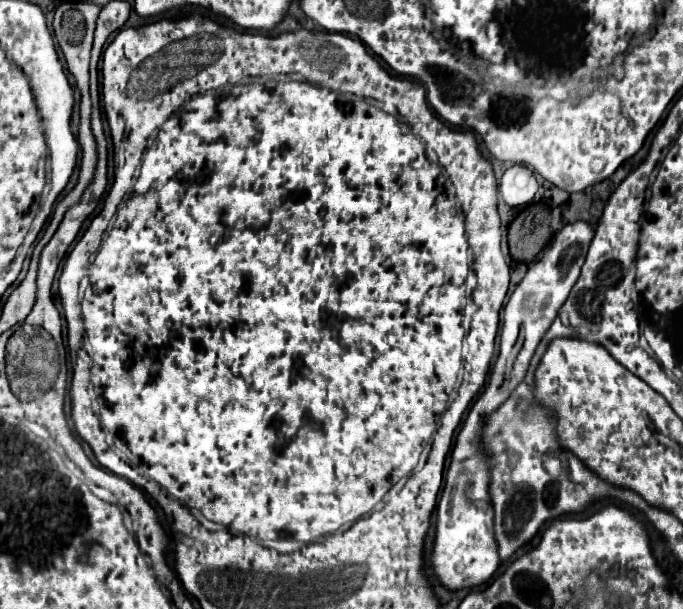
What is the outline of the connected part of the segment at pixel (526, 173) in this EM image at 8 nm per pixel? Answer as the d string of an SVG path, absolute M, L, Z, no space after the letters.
M514 164L500 180L500 196L512 208L530 206L538 192L538 180L530 168Z

